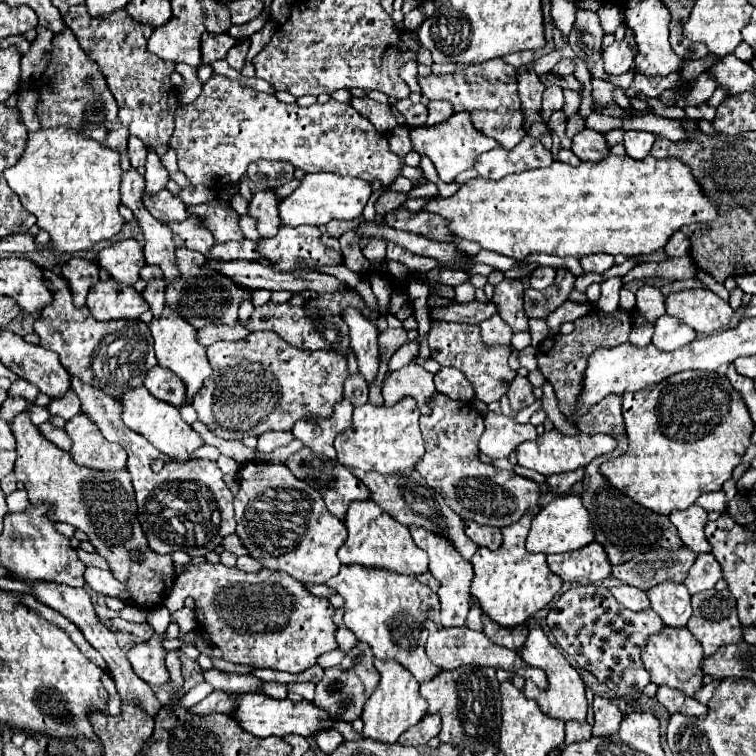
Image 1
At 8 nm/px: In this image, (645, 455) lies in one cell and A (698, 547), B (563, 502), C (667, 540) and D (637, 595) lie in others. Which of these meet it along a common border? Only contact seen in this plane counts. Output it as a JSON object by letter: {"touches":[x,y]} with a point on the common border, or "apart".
{"A":{"touches":[681,510]},"B":"apart","C":{"touches":[626,494]},"D":"apart"}

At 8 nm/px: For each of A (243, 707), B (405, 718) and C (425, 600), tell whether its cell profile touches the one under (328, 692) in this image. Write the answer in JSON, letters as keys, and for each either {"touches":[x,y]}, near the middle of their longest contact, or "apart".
{"A":{"touches":[323,709]},"B":{"touches":[375,687]},"C":{"touches":[368,645]}}

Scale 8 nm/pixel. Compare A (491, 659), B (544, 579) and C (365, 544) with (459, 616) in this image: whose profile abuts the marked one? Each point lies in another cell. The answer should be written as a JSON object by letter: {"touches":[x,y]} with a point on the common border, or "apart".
{"A":{"touches":[454,626]},"B":{"touches":[472,580]},"C":{"touches":[419,547]}}

